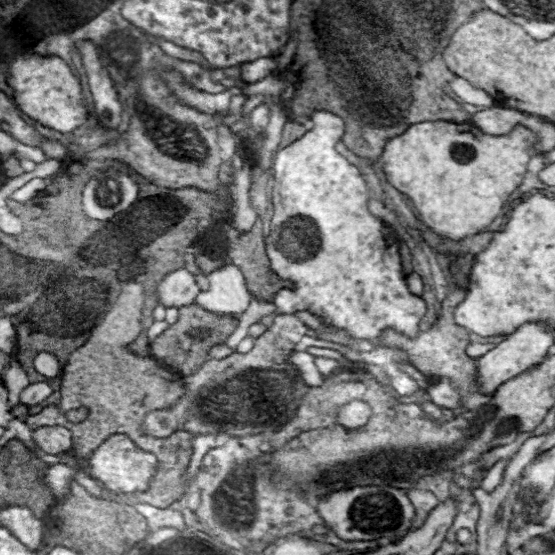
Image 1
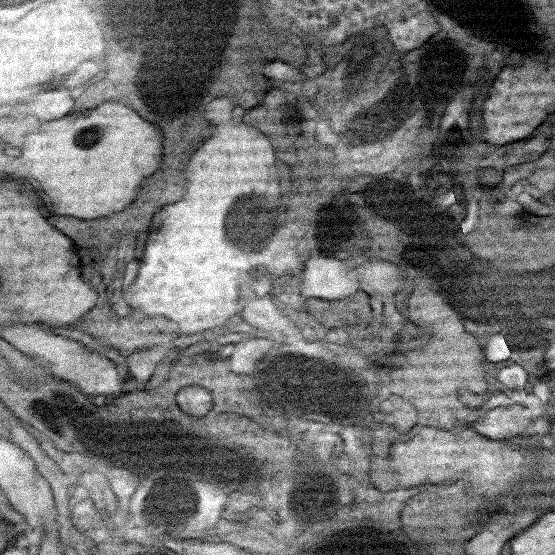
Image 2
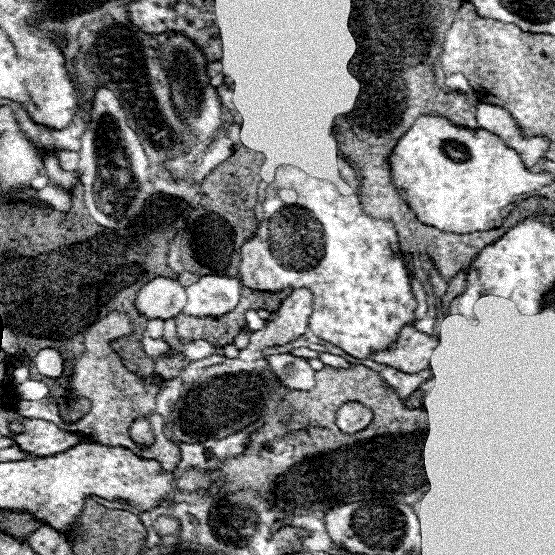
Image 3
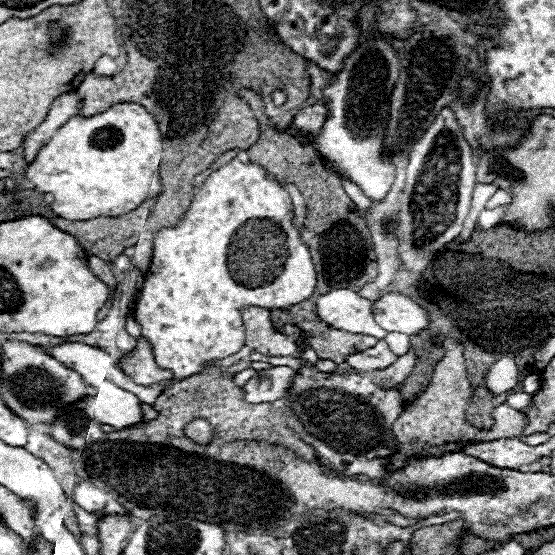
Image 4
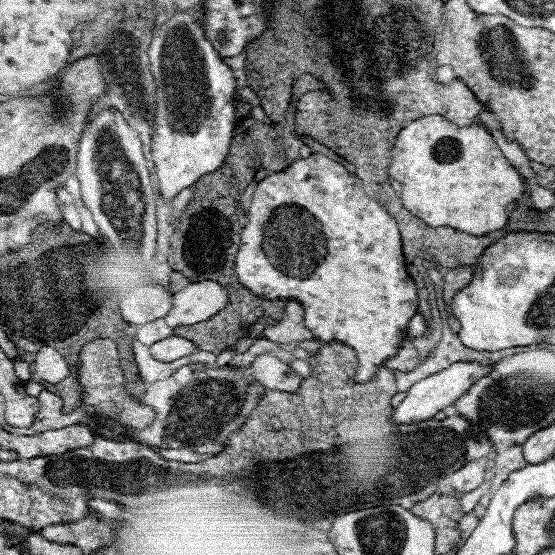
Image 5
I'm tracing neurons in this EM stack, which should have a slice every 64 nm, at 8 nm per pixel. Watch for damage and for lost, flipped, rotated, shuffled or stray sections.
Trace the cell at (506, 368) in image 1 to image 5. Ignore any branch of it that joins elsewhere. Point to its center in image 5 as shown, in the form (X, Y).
(441, 391)

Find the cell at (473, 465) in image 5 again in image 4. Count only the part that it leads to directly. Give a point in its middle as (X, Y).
(92, 500)

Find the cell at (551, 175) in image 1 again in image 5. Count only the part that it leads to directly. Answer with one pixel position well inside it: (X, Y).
(452, 177)

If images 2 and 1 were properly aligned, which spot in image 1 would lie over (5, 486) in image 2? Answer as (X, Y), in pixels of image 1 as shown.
(542, 501)

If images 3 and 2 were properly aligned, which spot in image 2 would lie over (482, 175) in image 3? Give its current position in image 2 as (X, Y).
(65, 160)

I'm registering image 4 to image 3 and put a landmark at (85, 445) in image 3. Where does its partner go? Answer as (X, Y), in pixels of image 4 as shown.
(467, 457)

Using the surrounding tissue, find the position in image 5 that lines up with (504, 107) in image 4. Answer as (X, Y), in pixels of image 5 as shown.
(48, 95)

